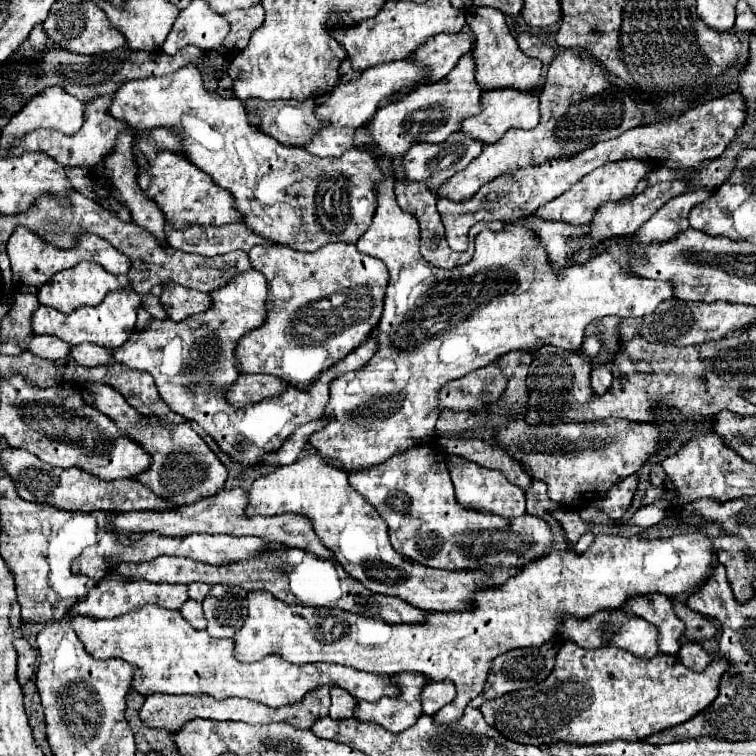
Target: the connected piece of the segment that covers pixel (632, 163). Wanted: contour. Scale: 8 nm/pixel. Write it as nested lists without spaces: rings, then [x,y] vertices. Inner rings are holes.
[[[622,159],[622,161],[614,161],[614,163],[608,163],[608,165],[602,165],[598,169],[594,169],[592,173],[588,173],[586,177],[582,177],[582,181],[574,183],[566,193],[562,193],[560,197],[556,197],[554,201],[546,203],[542,209],[538,209],[538,215],[544,217],[544,219],[550,219],[550,221],[562,221],[562,223],[570,223],[570,225],[584,225],[584,223],[590,223],[594,213],[608,201],[622,201],[622,199],[628,199],[638,181],[650,171],[654,169],[656,161],[654,159]]]

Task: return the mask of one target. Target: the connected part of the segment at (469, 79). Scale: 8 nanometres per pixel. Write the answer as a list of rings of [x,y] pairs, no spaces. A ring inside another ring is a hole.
[[[466,53],[460,57],[456,67],[438,83],[432,85],[420,85],[412,93],[404,95],[402,101],[384,105],[376,111],[372,121],[366,125],[372,139],[374,139],[374,153],[382,153],[388,157],[406,155],[406,151],[416,143],[442,143],[460,129],[462,121],[466,117],[480,113],[480,99],[482,99],[482,87],[474,79],[474,55]]]

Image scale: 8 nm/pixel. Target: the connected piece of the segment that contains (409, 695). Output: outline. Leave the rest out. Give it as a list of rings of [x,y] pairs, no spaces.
[[[404,685],[396,697],[382,697],[378,701],[358,701],[356,719],[364,723],[376,723],[392,733],[400,733],[414,725],[422,715],[420,689]]]

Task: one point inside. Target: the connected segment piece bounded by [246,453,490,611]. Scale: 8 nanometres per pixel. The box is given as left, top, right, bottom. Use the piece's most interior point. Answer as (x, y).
(346, 523)

